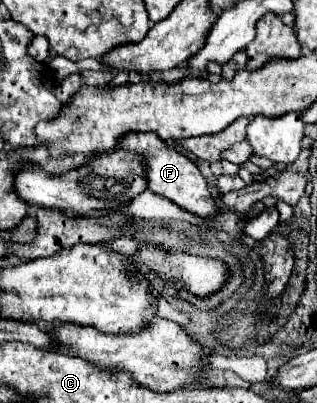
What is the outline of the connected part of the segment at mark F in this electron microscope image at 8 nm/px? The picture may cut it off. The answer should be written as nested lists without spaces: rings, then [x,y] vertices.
[[[129,132],[119,138],[117,148],[123,148],[131,154],[137,154],[145,160],[143,168],[147,172],[145,178],[147,178],[147,188],[151,192],[175,202],[177,206],[181,206],[193,214],[199,214],[199,216],[211,216],[213,212],[219,210],[217,202],[209,194],[207,180],[201,176],[197,166],[183,152],[167,148],[167,144],[159,136],[155,136],[153,132]]]

